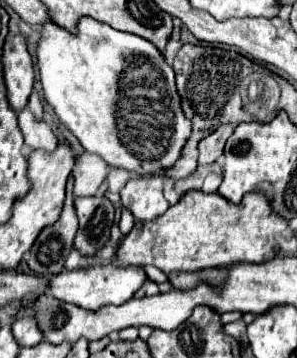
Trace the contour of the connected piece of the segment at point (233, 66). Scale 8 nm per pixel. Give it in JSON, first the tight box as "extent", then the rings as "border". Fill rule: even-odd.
{"extent":[161,44,261,180],"border":[[[185,44],[173,62],[175,74],[177,74],[177,92],[181,96],[181,108],[183,114],[191,120],[191,136],[183,146],[181,158],[173,164],[169,170],[161,170],[163,176],[169,176],[173,180],[181,180],[193,174],[197,168],[197,142],[205,136],[209,136],[217,126],[221,124],[241,124],[249,122],[249,114],[245,112],[241,104],[241,74],[249,74],[253,70],[261,70],[261,66],[253,64],[243,54],[237,54],[235,50],[223,50],[223,48],[211,48],[211,46],[195,46]]]}

